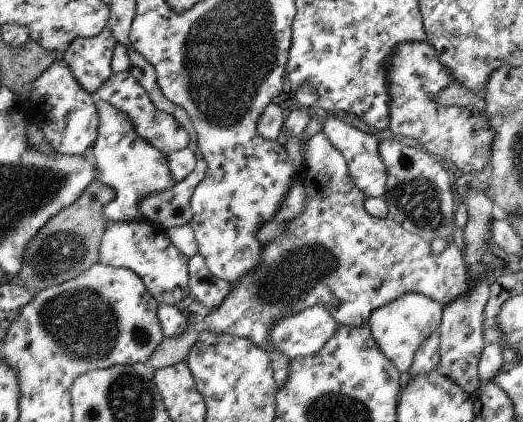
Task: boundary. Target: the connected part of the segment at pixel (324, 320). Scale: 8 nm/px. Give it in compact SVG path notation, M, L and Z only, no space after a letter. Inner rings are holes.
M323 305L281 317L269 331L273 349L289 359L319 354L335 333L335 317Z

